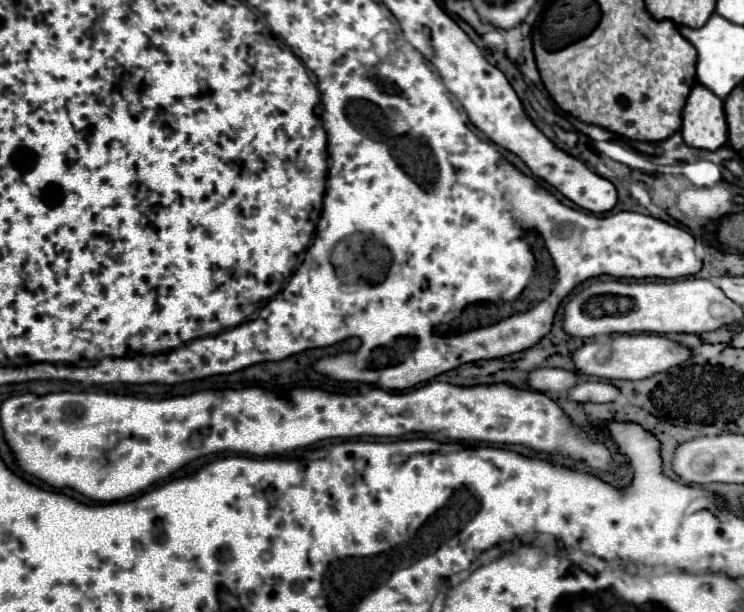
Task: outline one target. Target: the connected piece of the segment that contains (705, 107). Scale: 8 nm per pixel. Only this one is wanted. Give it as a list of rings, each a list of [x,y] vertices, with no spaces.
[[[695,84],[683,108],[681,136],[687,146],[717,150],[727,144],[724,100],[711,90]]]

